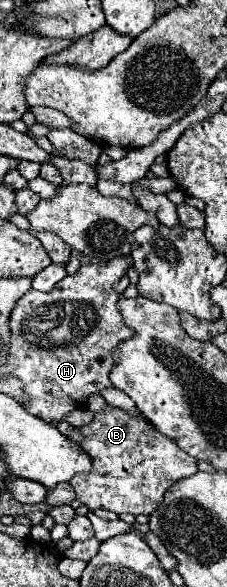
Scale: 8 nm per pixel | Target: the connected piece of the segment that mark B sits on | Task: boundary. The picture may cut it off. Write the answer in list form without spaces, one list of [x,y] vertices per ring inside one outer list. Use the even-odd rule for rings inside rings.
[[[107,406],[103,412],[95,414],[95,418],[89,426],[75,429],[85,436],[81,450],[93,458],[93,468],[87,474],[73,476],[69,480],[69,484],[73,486],[77,500],[83,502],[89,510],[105,508],[105,510],[111,510],[117,514],[129,512],[133,516],[137,516],[137,514],[149,516],[153,510],[157,510],[159,502],[163,502],[163,494],[167,492],[167,488],[173,482],[197,472],[197,460],[191,458],[189,454],[185,454],[181,448],[177,448],[177,444],[171,442],[167,436],[157,432],[143,416],[129,416],[123,410]]]

